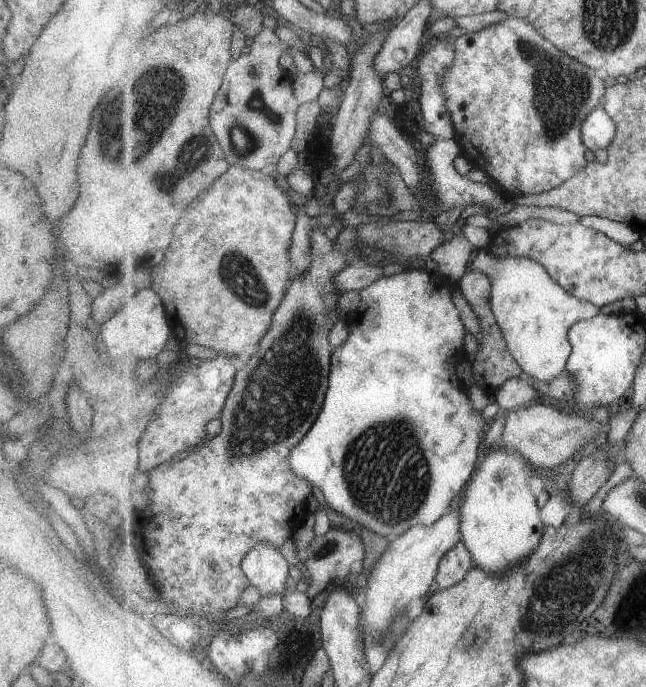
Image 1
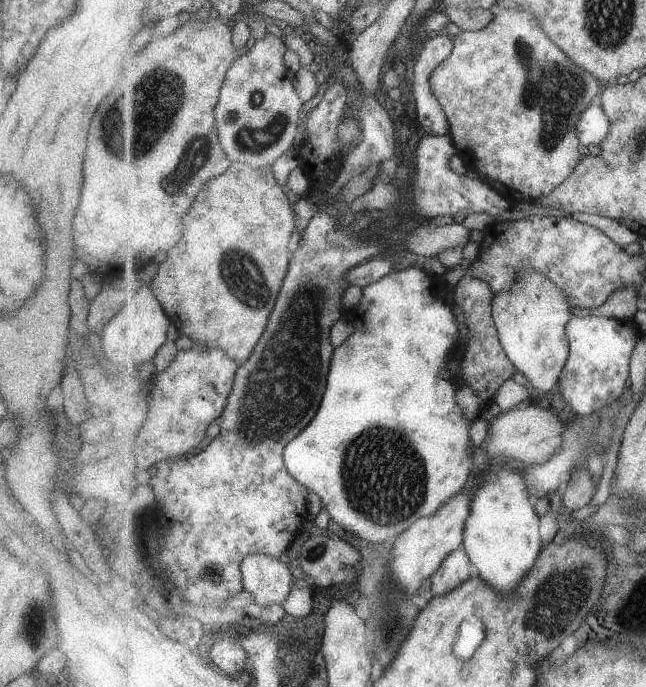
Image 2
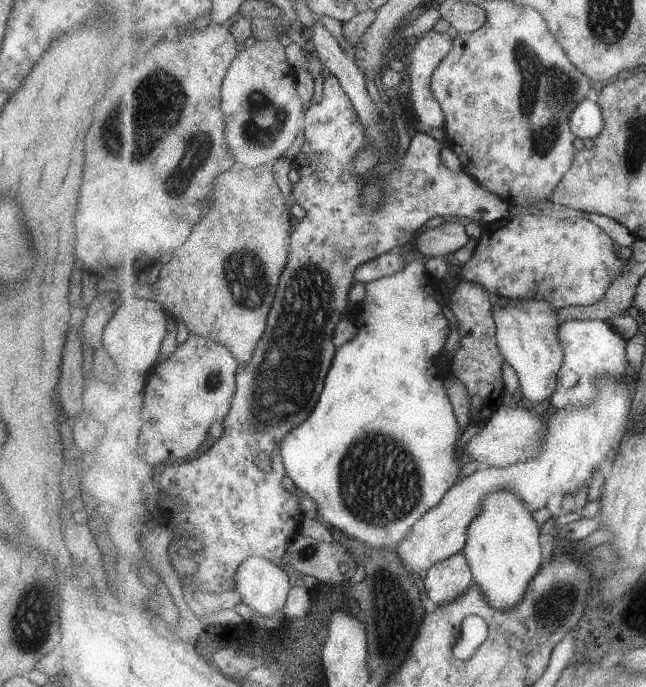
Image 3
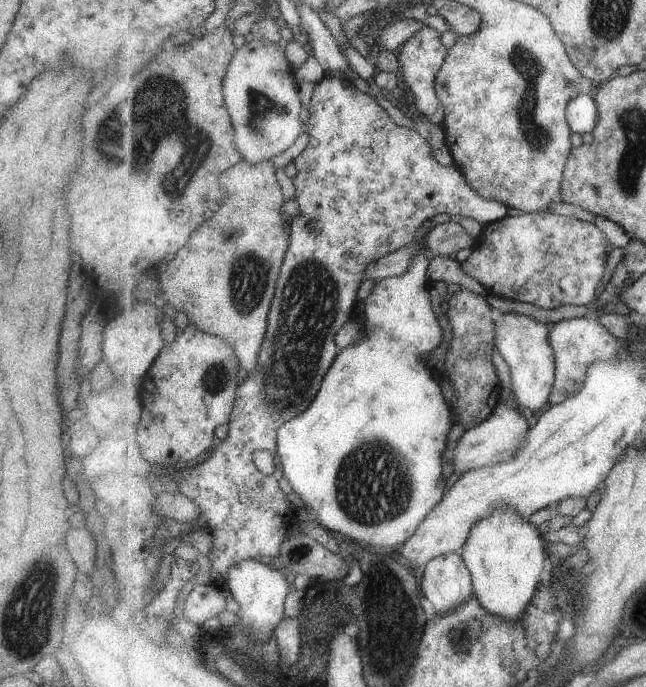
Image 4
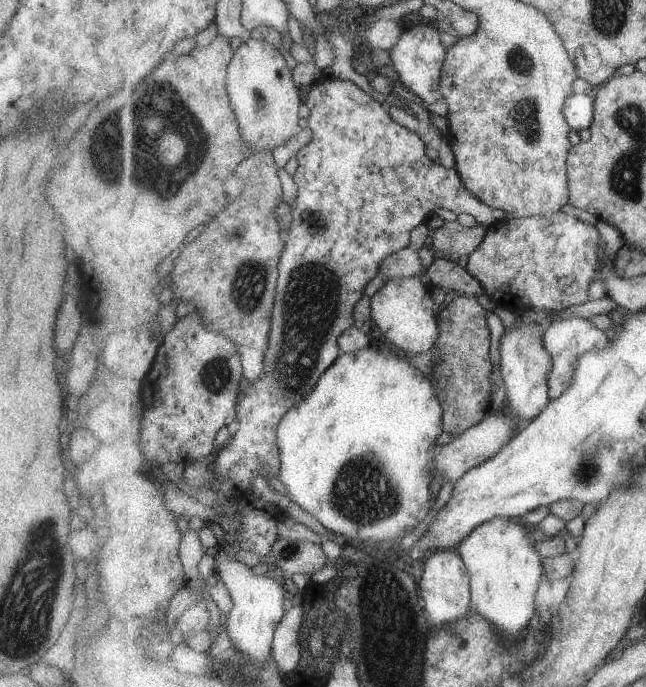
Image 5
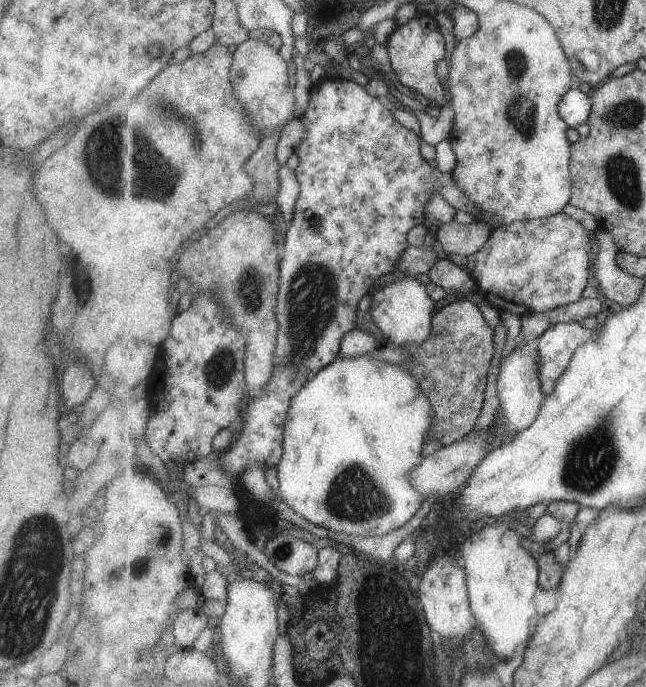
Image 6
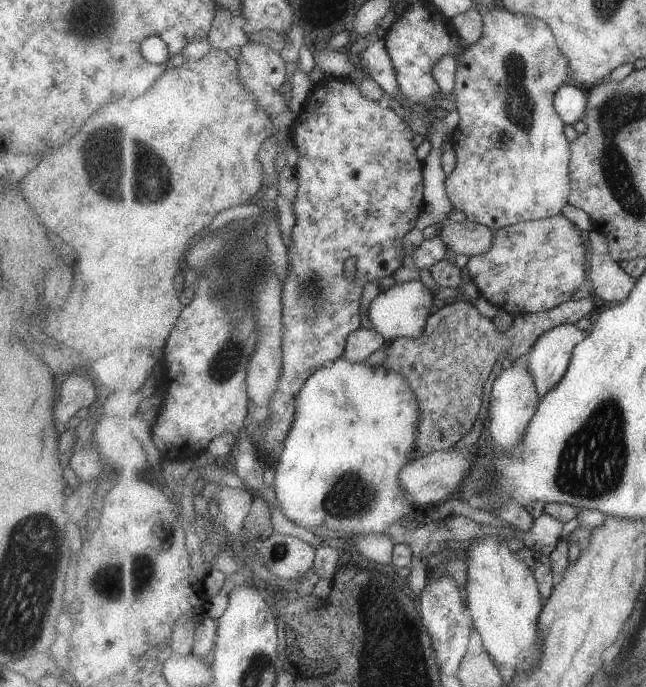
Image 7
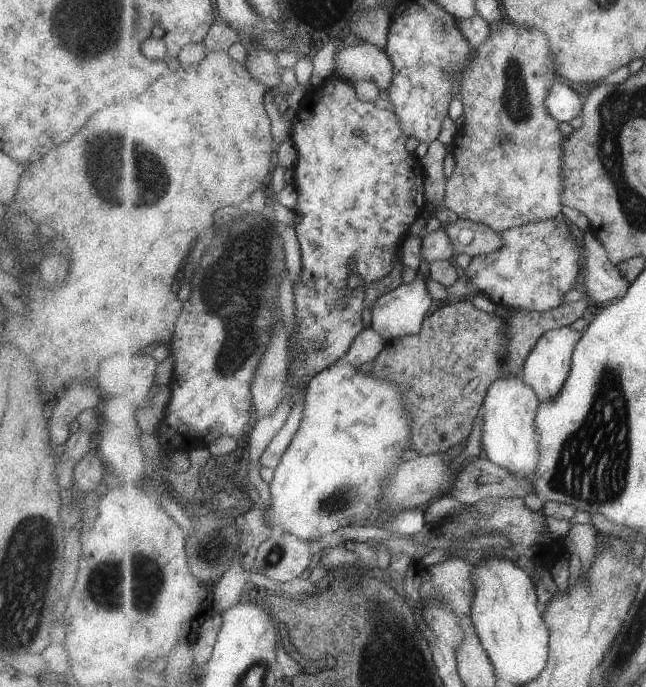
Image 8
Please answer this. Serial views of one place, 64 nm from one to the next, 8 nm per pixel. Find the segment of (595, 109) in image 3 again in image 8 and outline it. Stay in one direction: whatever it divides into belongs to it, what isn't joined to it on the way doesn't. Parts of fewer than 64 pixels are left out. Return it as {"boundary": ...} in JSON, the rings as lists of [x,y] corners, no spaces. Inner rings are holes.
{"boundary":[[[558,82],[549,92],[545,106],[559,122],[569,122],[577,116],[581,117],[585,101],[583,91],[577,93],[567,84]]]}

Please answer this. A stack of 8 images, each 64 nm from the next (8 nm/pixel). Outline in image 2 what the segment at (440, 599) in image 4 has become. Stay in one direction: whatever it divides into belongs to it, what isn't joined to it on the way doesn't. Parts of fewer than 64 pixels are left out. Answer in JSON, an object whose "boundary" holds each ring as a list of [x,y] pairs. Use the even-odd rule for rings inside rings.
{"boundary":[[[461,545],[443,560],[441,568],[431,576],[433,596],[449,594],[451,590],[459,588],[463,582],[471,579],[473,574],[474,569],[469,553],[464,545]]]}

